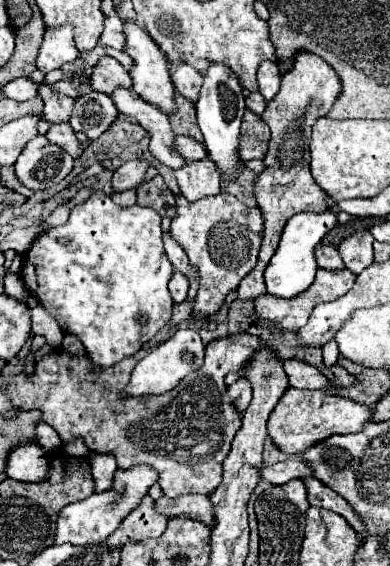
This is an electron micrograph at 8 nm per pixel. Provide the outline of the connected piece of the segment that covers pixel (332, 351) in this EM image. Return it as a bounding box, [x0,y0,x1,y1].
[322,340,340,368]

